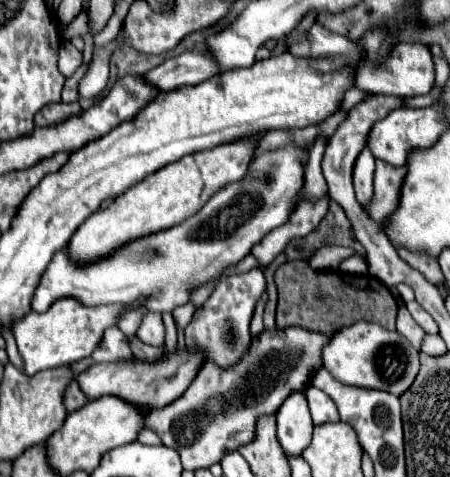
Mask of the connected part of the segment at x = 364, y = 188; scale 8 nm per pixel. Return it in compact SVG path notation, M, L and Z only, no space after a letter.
M365 148L355 162L353 168L353 186L355 186L355 196L359 204L365 204L371 198L373 192L373 172L375 172L375 158L369 148Z

